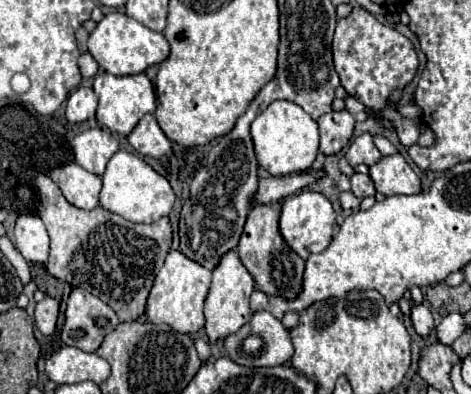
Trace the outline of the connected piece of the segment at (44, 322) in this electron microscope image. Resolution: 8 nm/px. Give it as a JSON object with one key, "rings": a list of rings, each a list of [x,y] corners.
{"rings":[[[46,297],[36,305],[34,319],[36,319],[36,327],[40,329],[42,335],[52,335],[54,333],[56,317],[58,317],[58,301],[56,299]]]}

